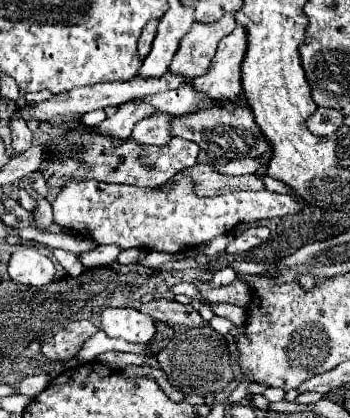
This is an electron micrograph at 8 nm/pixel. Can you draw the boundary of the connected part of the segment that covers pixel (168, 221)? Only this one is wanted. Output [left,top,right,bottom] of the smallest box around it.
[52,179,306,253]

